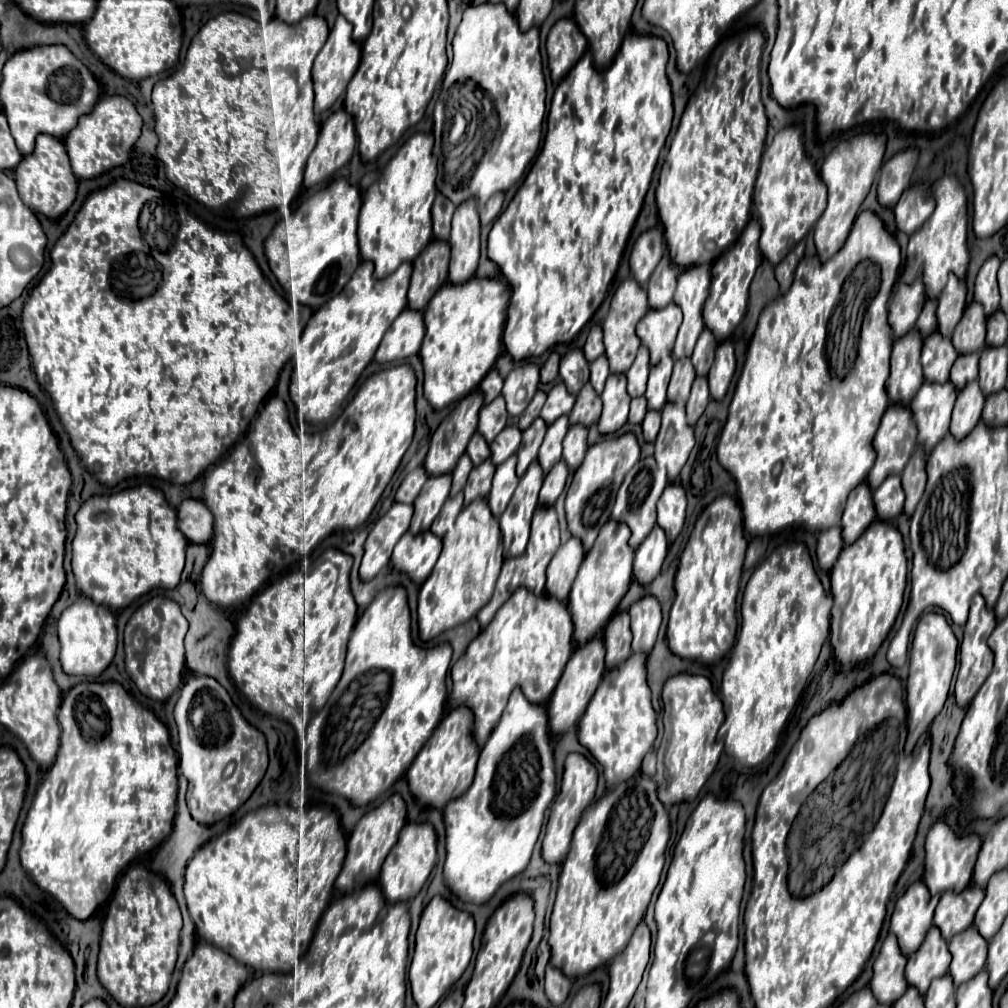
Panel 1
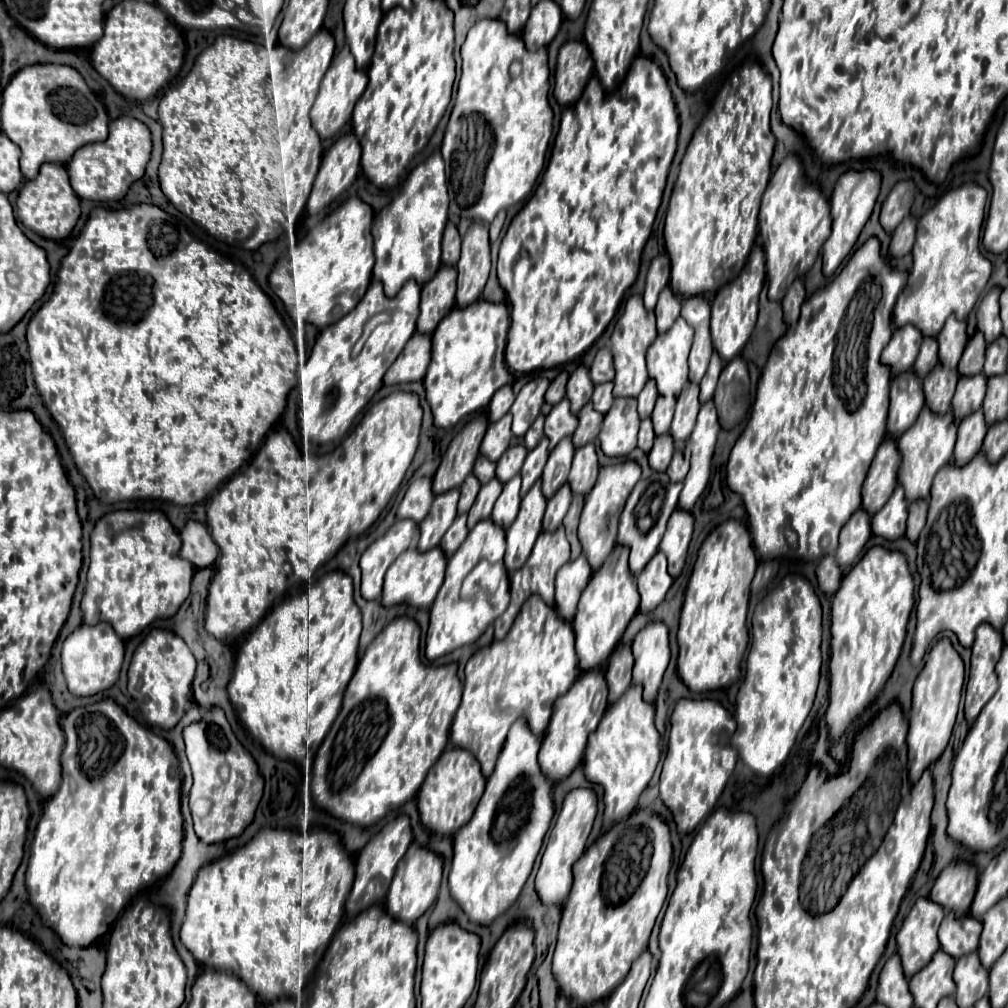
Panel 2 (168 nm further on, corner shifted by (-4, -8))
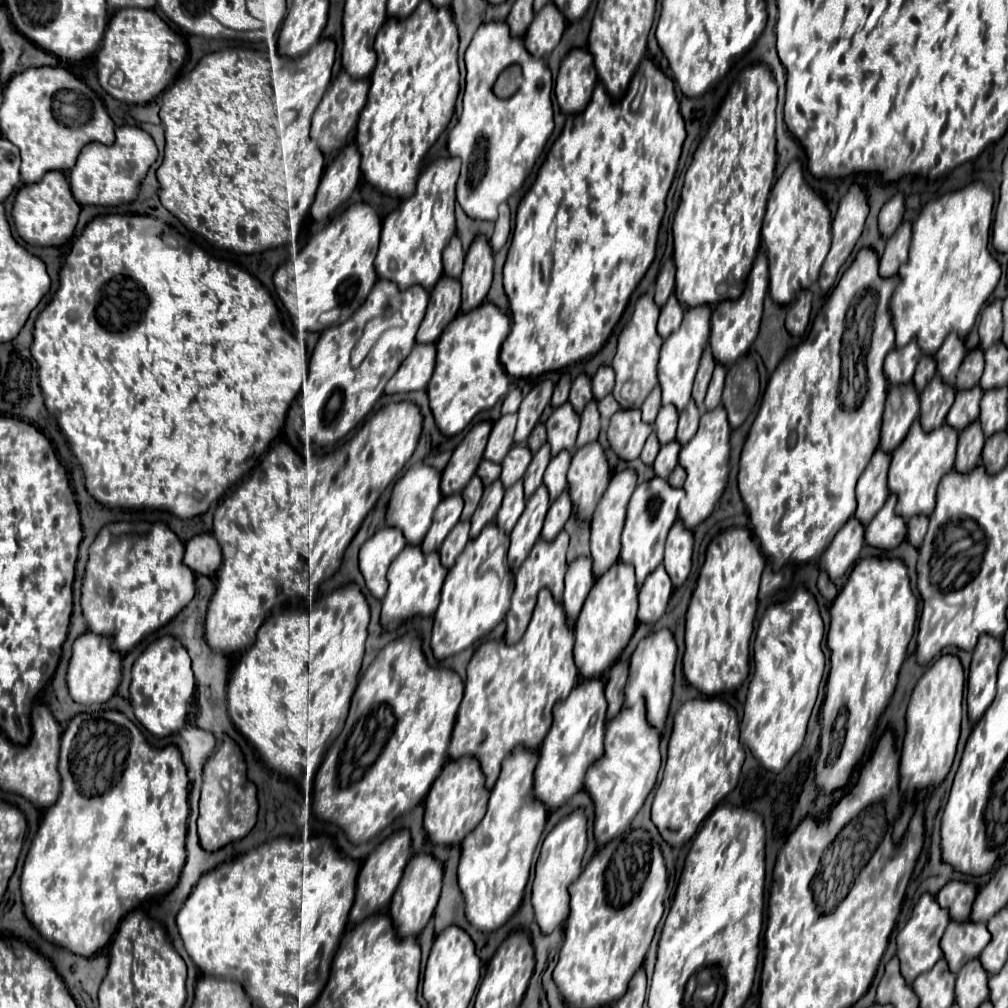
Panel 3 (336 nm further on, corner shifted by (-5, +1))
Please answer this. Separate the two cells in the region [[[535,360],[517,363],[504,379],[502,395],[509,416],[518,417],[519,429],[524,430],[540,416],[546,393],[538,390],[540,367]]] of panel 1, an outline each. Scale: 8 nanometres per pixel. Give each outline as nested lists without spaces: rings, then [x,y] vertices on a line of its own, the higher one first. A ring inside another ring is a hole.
[[[535,360],[517,363],[504,379],[502,395],[509,416],[519,417],[531,402],[540,383],[540,367]]]
[[[537,390],[533,396],[533,399],[531,399],[531,402],[528,403],[525,411],[523,411],[523,414],[518,417],[519,429],[527,429],[527,427],[529,427],[529,425],[531,425],[531,423],[533,423],[533,421],[540,416],[540,411],[543,408],[545,401],[546,393]]]

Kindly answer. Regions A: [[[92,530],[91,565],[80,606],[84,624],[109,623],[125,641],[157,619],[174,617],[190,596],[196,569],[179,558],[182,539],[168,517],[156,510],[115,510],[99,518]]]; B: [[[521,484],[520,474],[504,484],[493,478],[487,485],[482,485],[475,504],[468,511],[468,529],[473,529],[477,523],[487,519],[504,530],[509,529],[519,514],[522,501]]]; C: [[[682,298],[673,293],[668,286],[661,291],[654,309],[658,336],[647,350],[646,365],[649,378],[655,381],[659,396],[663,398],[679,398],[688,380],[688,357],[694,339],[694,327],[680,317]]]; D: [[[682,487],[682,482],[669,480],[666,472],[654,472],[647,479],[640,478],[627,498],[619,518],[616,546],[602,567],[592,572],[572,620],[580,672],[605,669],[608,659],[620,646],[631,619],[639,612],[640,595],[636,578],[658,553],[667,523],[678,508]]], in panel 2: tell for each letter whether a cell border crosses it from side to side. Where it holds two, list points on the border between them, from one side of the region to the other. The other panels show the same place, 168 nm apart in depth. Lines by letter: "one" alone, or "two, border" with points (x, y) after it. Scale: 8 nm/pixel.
A: one
B: two, border (503, 484), (501, 492), (494, 502), (490, 518)
C: two, border (679, 315), (668, 330), (658, 334)
D: two, border (616, 544), (623, 544), (629, 550), (627, 558), (628, 569), (635, 578)

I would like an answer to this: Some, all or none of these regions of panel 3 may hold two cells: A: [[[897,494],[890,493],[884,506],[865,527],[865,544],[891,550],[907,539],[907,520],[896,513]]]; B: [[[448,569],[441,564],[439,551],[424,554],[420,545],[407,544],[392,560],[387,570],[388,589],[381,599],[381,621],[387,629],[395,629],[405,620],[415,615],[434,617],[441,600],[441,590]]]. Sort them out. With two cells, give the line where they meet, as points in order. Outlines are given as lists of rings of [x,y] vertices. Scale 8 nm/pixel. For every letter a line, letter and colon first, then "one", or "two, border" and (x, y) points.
A: one
B: one

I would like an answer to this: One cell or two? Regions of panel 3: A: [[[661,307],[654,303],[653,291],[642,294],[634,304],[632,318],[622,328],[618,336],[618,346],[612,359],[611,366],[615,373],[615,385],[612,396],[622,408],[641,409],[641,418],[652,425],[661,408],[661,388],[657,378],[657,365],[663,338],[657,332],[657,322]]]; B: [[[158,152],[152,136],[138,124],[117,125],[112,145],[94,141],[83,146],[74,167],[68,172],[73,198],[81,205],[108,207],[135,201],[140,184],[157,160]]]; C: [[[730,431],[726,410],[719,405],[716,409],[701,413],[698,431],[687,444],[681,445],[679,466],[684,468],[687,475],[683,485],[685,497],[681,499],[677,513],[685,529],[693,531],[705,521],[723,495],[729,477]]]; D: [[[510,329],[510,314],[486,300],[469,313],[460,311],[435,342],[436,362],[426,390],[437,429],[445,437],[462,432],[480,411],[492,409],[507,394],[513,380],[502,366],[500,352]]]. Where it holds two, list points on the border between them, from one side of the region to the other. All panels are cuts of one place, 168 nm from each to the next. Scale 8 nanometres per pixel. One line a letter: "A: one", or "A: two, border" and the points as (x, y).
A: two, border (658, 385), (647, 394), (641, 403), (641, 408)
B: one
C: one
D: one

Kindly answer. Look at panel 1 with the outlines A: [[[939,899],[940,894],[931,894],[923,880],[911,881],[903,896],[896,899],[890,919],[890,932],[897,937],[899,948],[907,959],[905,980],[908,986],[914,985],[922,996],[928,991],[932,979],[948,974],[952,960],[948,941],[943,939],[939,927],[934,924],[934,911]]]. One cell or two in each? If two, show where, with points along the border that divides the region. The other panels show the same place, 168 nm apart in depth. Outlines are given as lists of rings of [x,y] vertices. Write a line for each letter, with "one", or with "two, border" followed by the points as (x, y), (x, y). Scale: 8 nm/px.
A: two, border (933, 923), (919, 946), (906, 956)

